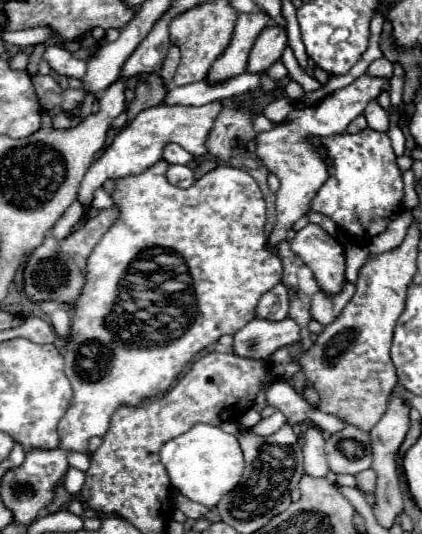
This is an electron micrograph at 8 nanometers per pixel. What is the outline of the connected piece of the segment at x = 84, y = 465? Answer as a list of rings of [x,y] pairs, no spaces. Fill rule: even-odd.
[[[72,451],[68,455],[68,461],[70,461],[70,467],[76,467],[80,471],[86,471],[90,467],[90,459],[88,459],[88,451],[84,453],[78,453],[78,451]]]

